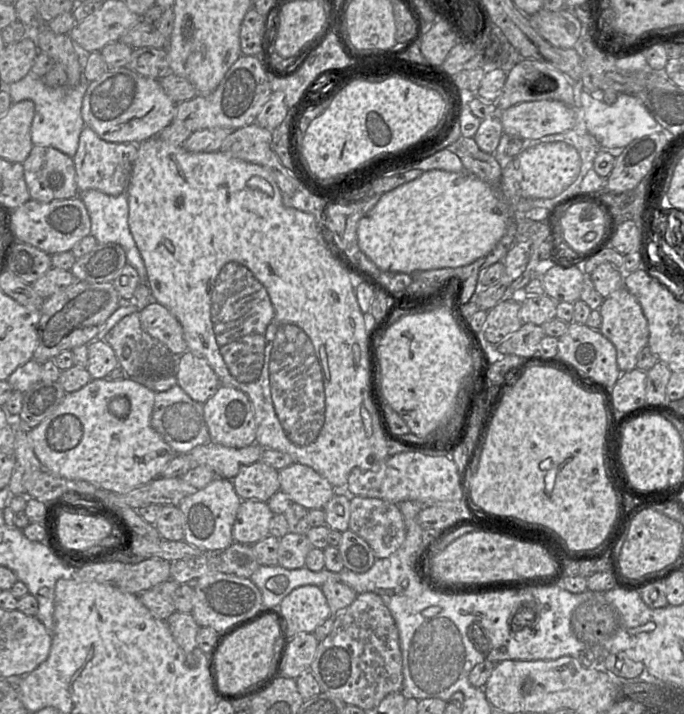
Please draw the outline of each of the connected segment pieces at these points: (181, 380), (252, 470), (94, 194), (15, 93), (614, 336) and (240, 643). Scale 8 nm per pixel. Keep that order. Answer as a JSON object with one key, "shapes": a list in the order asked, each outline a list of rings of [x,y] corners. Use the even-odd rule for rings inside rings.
{"shapes":[[[[190,351],[178,357],[177,384],[194,401],[205,403],[221,386],[208,362]]],[[[257,461],[241,467],[233,478],[232,484],[241,500],[267,502],[280,490],[279,472],[267,464]]],[[[90,189],[78,196],[84,202],[90,217],[90,235],[98,243],[119,244],[126,253],[127,263],[137,271],[140,283],[147,282],[147,269],[128,226],[127,193],[110,196]]],[[[31,73],[21,80],[7,86],[13,103],[30,100],[34,103],[34,117],[31,124],[31,141],[33,146],[53,147],[73,158],[78,149],[80,134],[85,127],[82,118],[82,102],[89,82],[82,80],[78,85],[49,87],[42,78]]],[[[622,287],[604,298],[598,310],[602,317],[599,331],[615,346],[620,371],[628,372],[635,369],[638,354],[648,345],[649,340],[648,322],[638,300],[626,287]]],[[[267,615],[224,640],[214,658],[218,685],[223,692],[239,691],[268,673],[272,661],[272,644],[277,632],[274,617]]]]}

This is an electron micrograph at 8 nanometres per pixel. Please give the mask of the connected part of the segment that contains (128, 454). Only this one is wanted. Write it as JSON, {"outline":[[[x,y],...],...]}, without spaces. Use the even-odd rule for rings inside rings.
{"outline":[[[125,377],[92,379],[77,391],[67,393],[53,412],[28,431],[28,439],[43,468],[68,480],[83,480],[116,493],[129,492],[159,477],[175,452],[152,428],[155,392]]]}

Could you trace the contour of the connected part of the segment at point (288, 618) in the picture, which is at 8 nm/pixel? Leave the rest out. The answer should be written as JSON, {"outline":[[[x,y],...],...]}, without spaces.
{"outline":[[[315,585],[295,588],[278,607],[290,640],[301,632],[313,633],[331,616],[325,595]]]}

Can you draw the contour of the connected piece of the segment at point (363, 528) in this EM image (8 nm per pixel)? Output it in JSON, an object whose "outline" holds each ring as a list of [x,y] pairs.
{"outline":[[[350,496],[349,530],[369,544],[376,559],[389,557],[406,538],[397,504],[380,498]]]}

